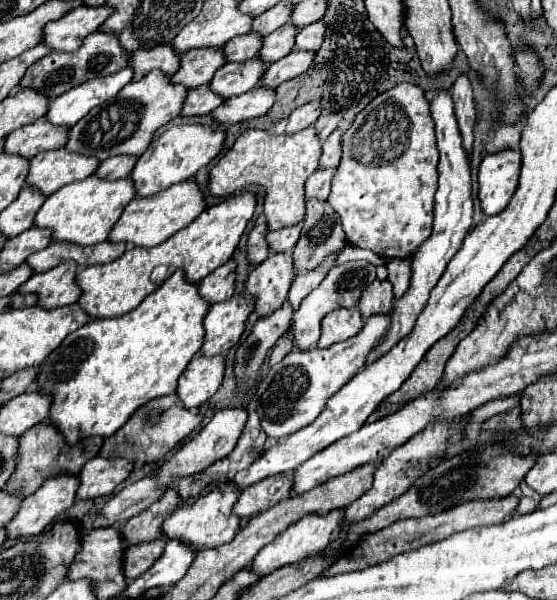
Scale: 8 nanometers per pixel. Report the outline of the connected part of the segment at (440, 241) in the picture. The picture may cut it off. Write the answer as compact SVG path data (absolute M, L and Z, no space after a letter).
M437 90L435 98L431 100L431 114L435 120L435 132L437 132L437 146L441 152L441 162L439 162L439 188L435 194L435 210L433 210L433 230L429 240L417 248L417 252L411 256L411 282L409 290L397 298L393 312L391 312L391 324L383 336L383 340L377 342L375 348L371 348L371 354L367 356L367 364L373 360L379 360L383 354L387 354L401 338L405 338L411 330L413 324L417 322L417 316L425 308L429 300L431 288L437 284L441 274L445 272L449 260L453 254L459 250L463 244L465 234L471 228L471 216L473 216L473 200L471 200L471 176L469 176L469 158L461 146L461 136L453 112L453 100L449 90Z

